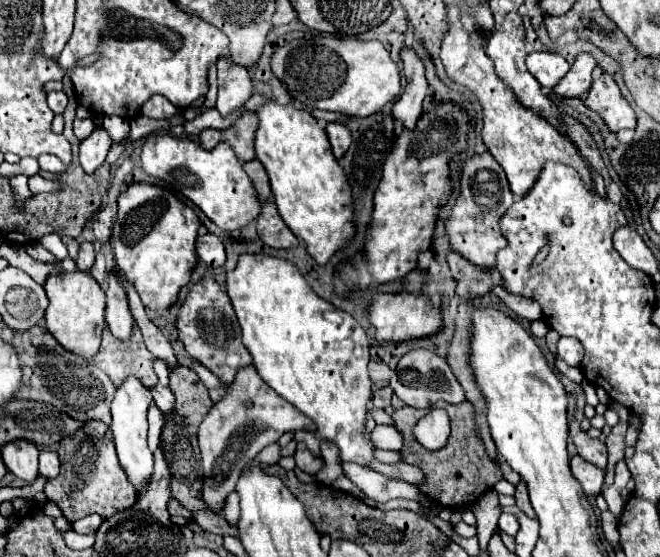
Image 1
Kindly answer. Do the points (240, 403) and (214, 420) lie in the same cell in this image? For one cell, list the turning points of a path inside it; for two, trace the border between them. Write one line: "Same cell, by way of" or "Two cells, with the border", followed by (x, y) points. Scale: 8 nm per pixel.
Same cell, by way of (219, 434)

